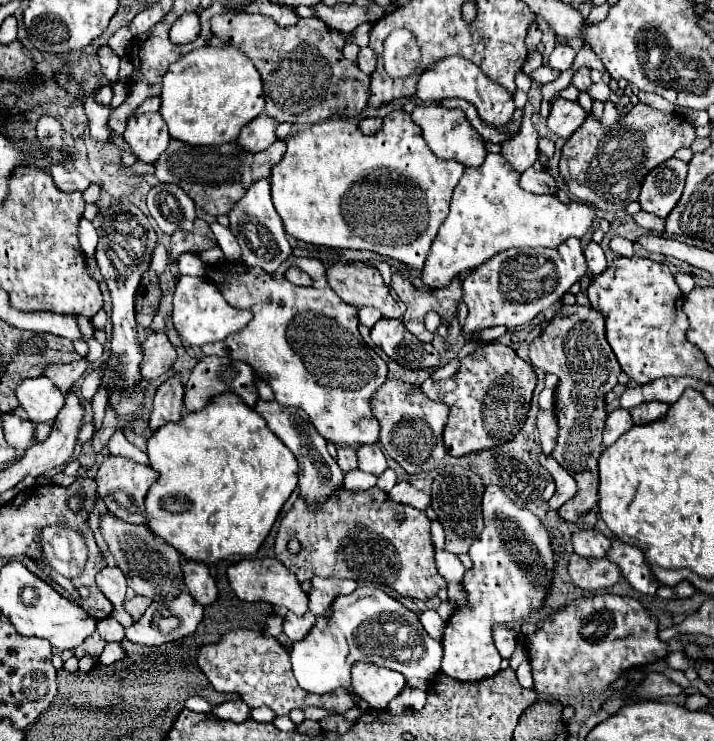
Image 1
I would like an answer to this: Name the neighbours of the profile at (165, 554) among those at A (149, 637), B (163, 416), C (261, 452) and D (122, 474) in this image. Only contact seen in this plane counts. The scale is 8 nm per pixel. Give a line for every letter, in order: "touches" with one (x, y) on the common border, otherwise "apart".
A: touches (169, 600)
B: apart
C: touches (164, 541)
D: touches (125, 520)

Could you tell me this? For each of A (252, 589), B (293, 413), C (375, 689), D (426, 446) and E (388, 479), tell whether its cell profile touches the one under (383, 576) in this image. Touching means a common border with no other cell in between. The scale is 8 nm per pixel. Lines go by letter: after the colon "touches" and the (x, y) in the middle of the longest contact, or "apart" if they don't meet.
A: touches (288, 569)
B: touches (314, 505)
C: apart
D: apart
E: touches (382, 489)

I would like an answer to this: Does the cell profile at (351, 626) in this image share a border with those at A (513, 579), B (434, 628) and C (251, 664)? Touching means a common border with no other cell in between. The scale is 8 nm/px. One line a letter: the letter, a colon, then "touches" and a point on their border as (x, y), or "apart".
A: touches (442, 655)
B: touches (426, 630)
C: touches (305, 689)

